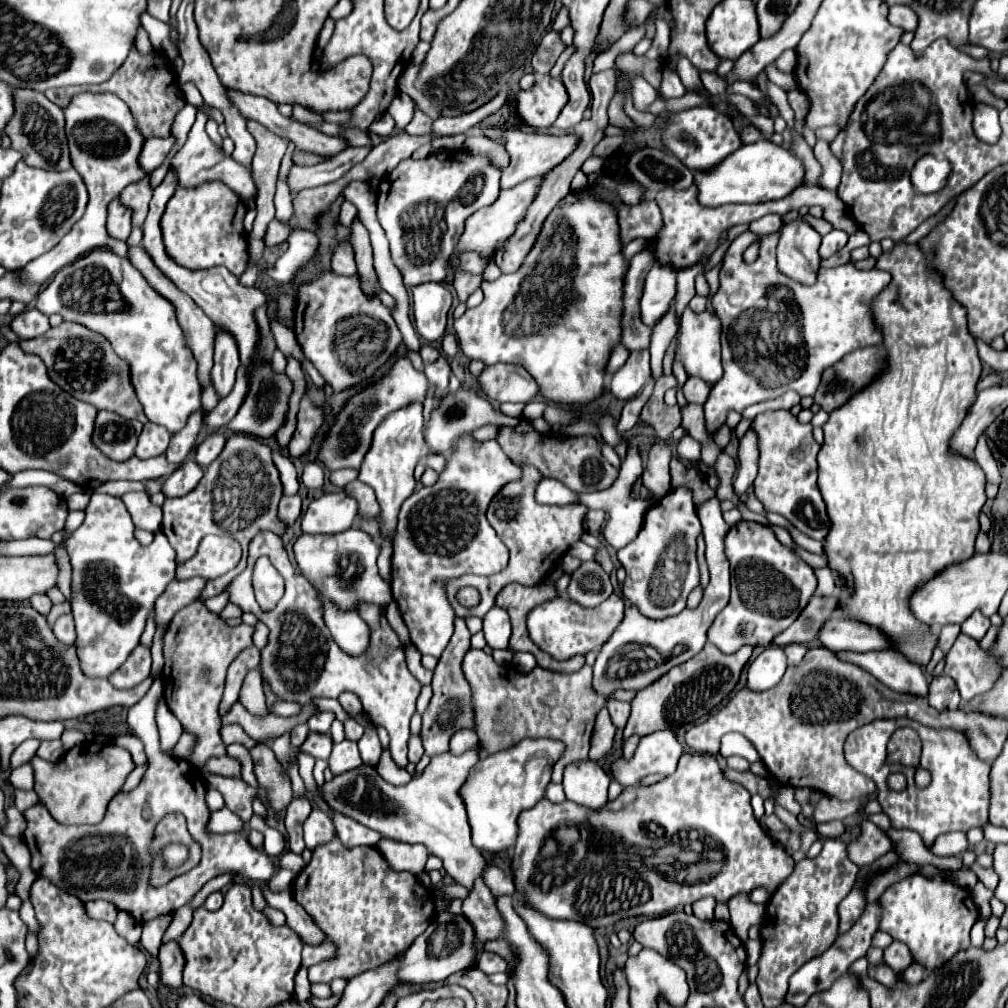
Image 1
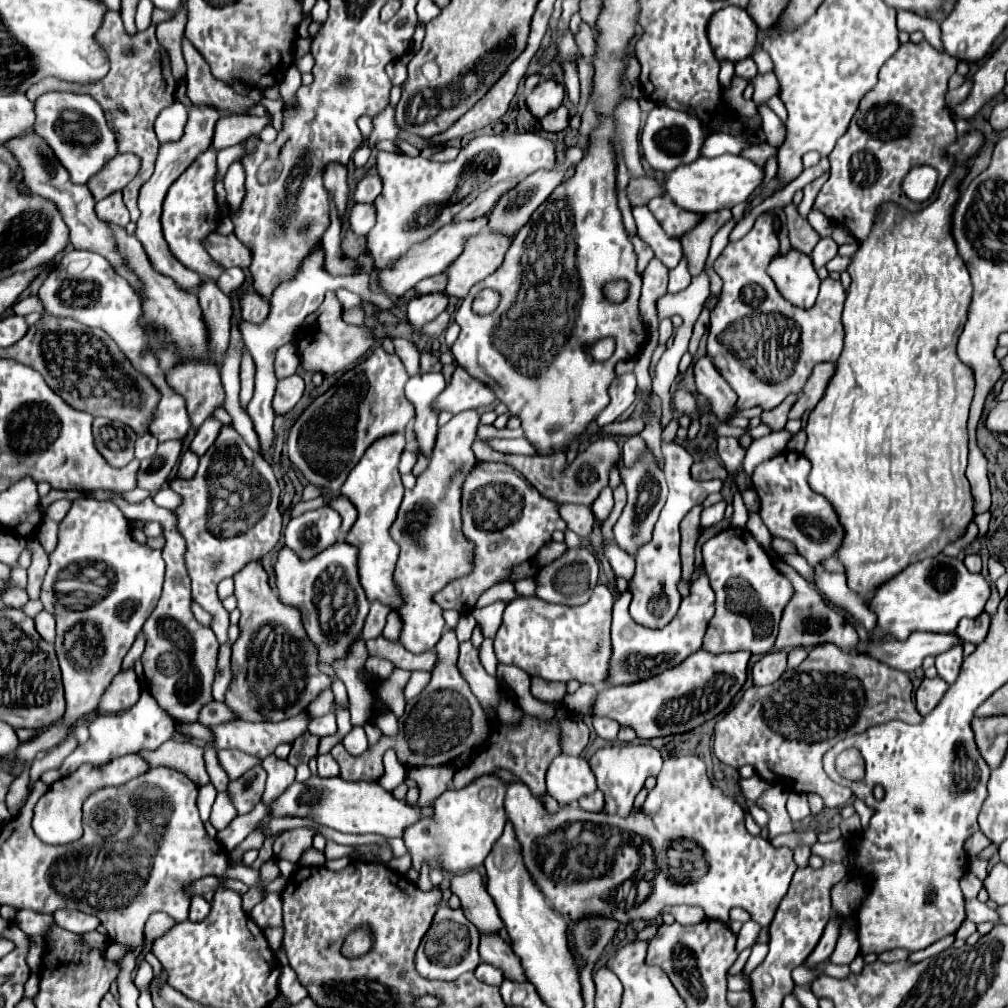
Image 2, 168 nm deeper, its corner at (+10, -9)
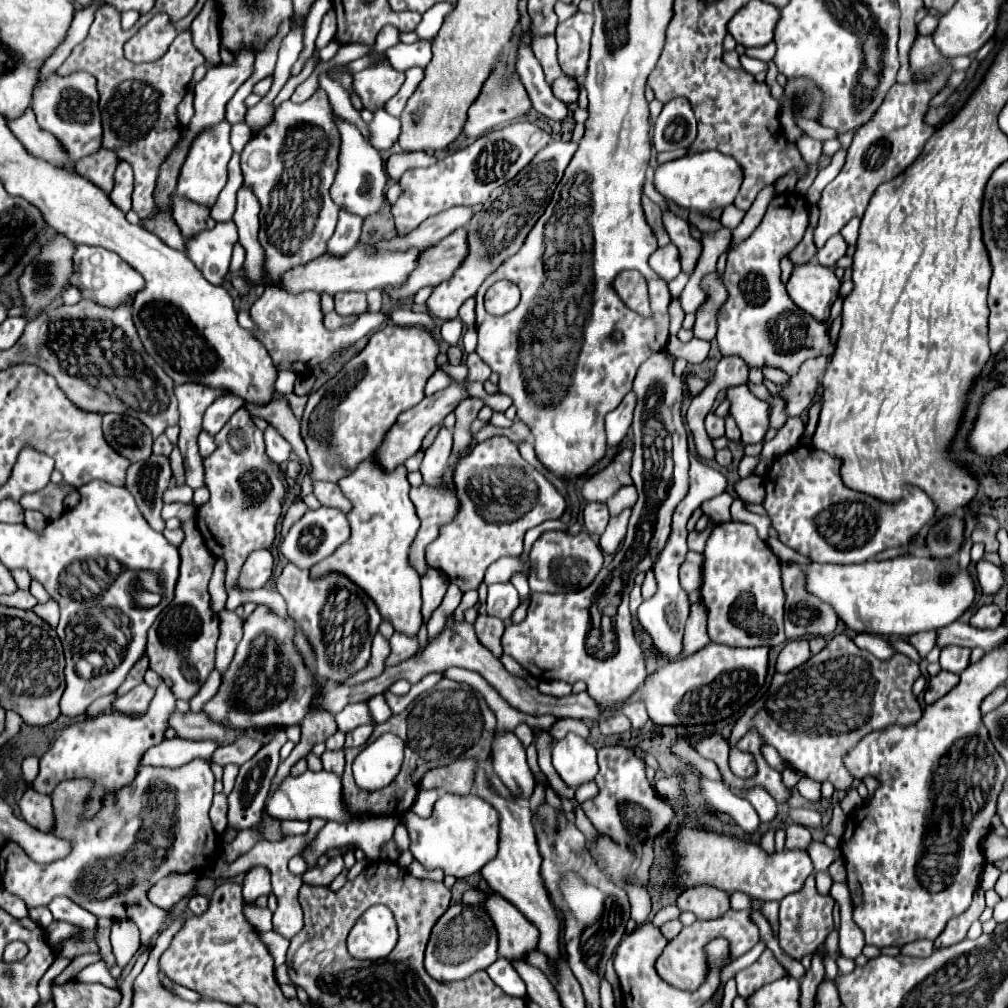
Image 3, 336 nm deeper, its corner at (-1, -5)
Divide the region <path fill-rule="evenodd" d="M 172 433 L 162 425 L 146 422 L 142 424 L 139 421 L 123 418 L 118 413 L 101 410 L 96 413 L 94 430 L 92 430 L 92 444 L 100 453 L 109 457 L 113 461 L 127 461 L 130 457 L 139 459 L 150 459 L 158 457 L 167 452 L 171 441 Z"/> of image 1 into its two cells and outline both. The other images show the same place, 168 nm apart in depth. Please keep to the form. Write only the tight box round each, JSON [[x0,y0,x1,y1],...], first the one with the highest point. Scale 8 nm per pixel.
[[92,410,143,461],[134,423,172,459]]

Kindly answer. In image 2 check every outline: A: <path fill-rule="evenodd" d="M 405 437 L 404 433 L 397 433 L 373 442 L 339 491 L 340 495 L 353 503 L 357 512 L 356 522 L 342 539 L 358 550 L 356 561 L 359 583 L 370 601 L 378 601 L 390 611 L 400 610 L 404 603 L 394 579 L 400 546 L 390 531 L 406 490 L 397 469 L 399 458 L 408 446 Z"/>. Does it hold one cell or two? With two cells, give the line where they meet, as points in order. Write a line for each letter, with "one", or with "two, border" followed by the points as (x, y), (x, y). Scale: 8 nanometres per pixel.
A: one

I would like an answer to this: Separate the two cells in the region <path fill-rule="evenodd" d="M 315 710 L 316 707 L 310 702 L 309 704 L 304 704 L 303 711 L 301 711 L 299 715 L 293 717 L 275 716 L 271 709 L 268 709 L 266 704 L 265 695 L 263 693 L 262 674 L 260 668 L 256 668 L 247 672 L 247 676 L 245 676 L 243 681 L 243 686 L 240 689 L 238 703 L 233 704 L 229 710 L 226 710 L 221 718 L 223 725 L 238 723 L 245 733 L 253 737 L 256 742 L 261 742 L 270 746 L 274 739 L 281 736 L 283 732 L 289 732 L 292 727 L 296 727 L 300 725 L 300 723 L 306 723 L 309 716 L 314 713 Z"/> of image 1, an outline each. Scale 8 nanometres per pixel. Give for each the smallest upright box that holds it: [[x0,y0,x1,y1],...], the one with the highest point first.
[[238,668,272,719],[221,702,316,746]]

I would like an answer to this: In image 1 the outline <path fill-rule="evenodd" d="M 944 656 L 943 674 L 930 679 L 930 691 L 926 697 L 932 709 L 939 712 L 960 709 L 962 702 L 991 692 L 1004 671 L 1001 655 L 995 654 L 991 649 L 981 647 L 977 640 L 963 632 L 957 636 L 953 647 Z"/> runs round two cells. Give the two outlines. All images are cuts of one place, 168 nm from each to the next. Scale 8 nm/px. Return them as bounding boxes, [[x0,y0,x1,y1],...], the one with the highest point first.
[[943,632,1004,702],[926,674,962,712]]

